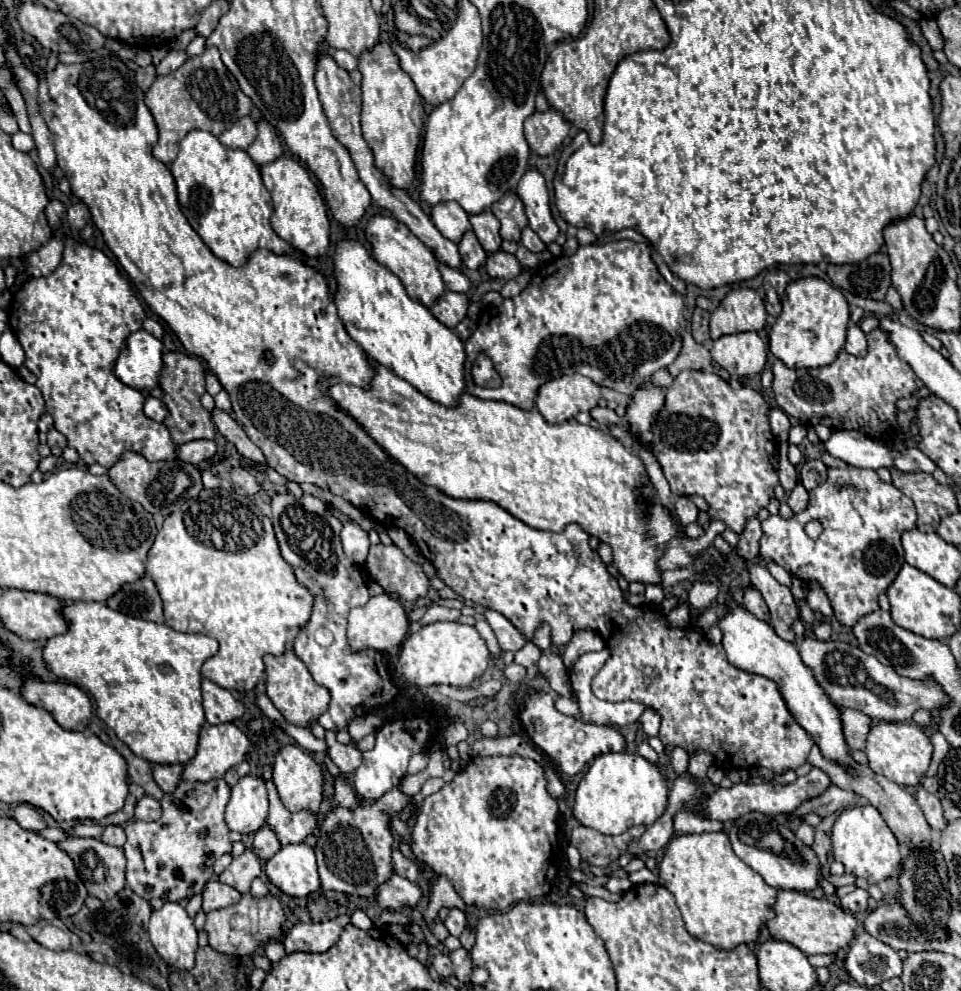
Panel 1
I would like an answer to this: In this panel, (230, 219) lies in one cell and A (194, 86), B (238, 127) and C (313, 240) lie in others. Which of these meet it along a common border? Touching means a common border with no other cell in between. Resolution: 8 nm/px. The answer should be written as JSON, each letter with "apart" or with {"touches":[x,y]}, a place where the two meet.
{"A":{"touches":[185,136]},"B":{"touches":[230,147]},"C":{"touches":[273,211]}}

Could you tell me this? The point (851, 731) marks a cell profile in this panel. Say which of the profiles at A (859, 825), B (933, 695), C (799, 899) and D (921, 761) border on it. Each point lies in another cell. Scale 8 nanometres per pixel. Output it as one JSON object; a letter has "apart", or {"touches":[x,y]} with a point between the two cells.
{"A":"apart","B":{"touches":[860,712]},"C":"apart","D":{"touches":[867,736]}}

